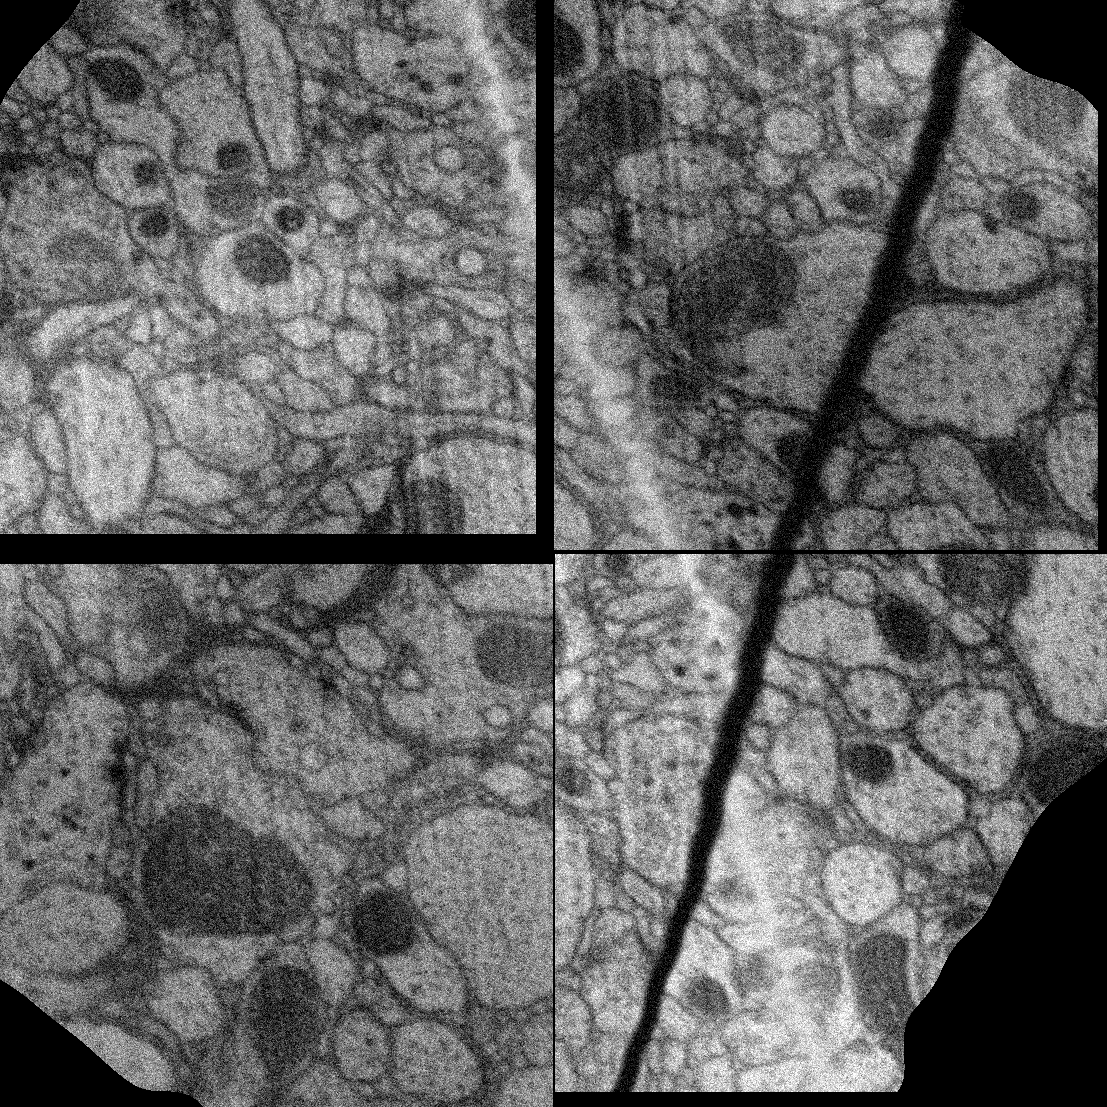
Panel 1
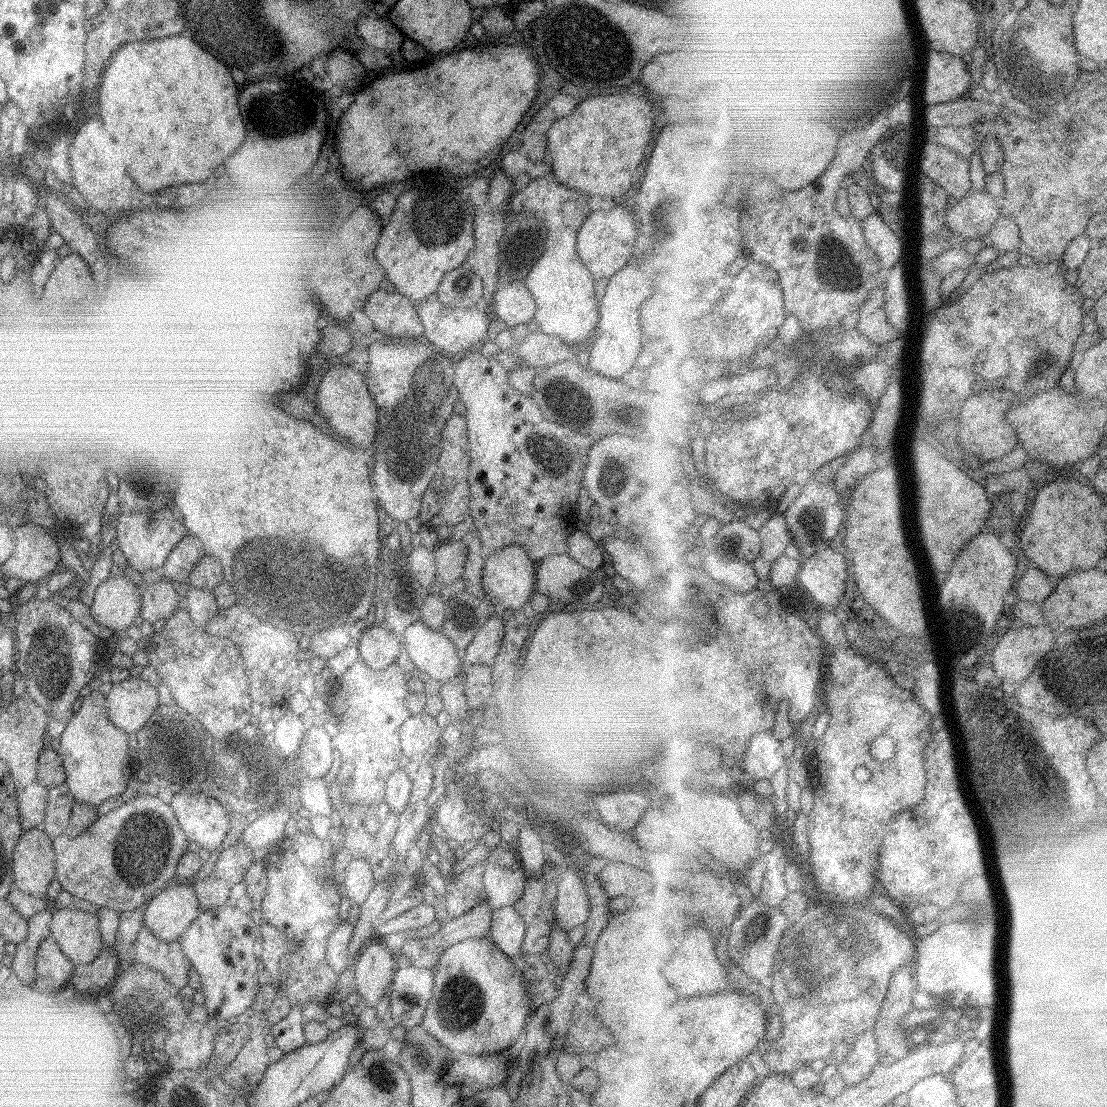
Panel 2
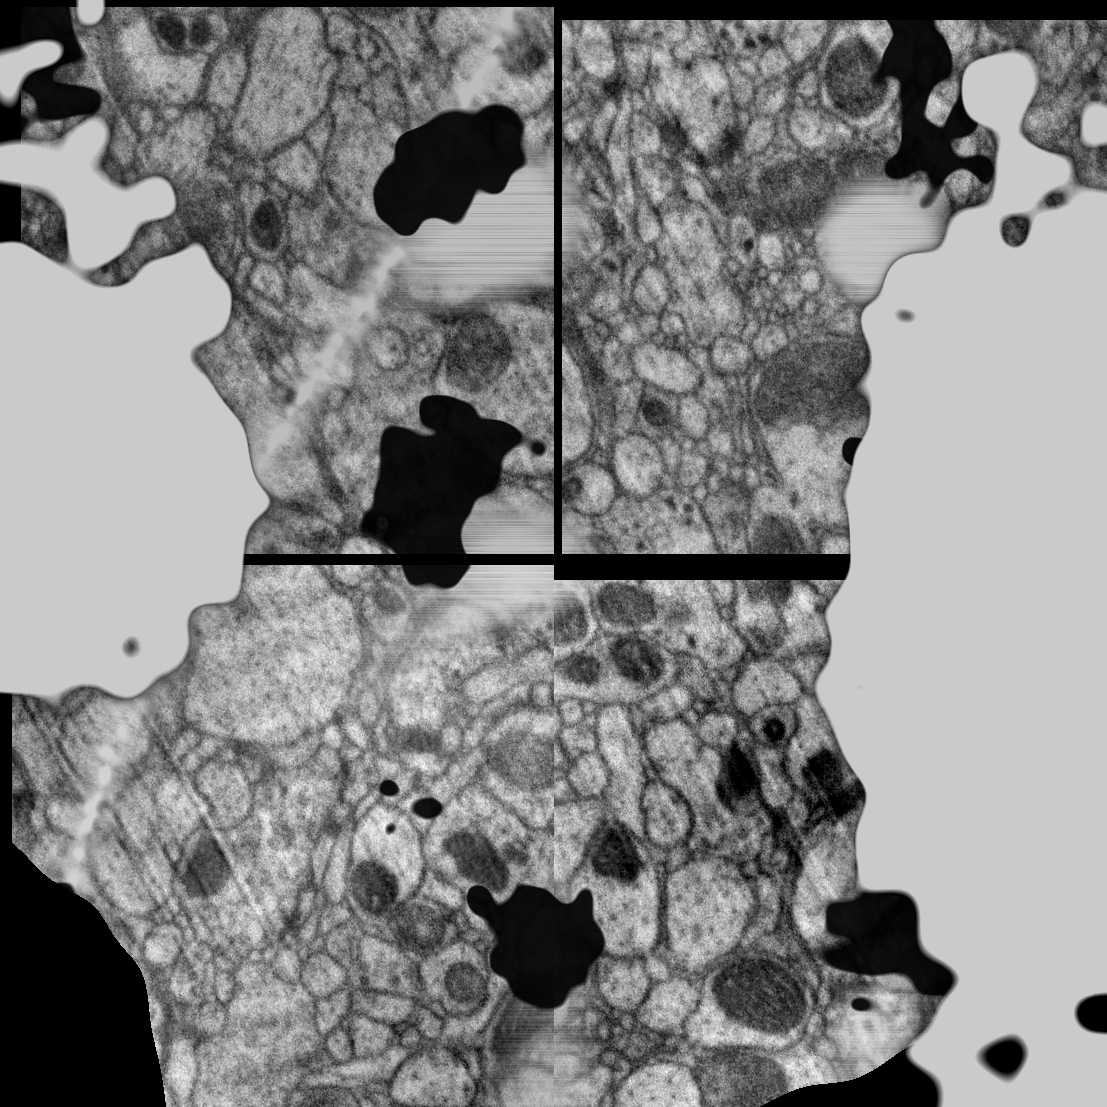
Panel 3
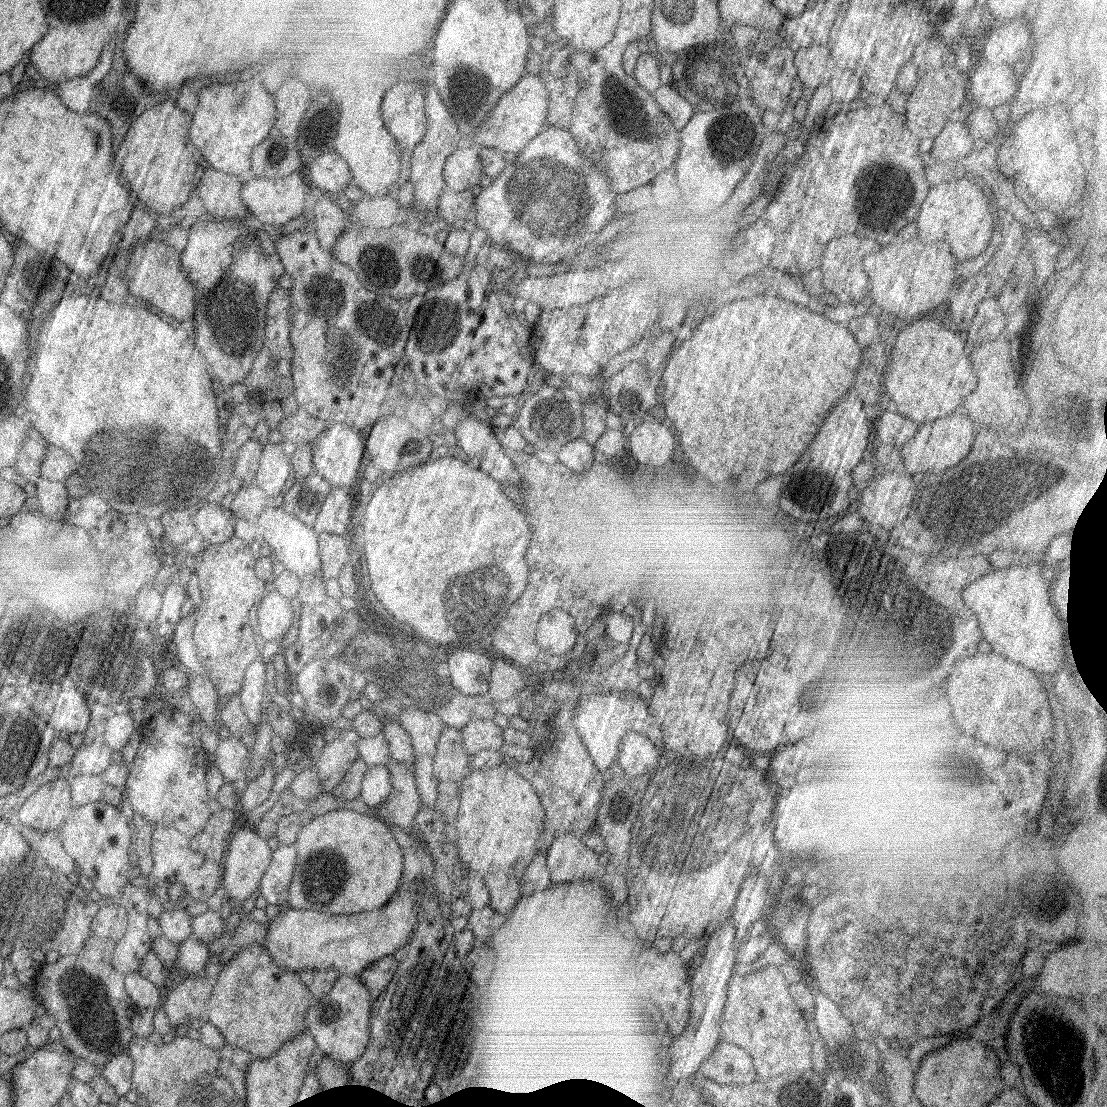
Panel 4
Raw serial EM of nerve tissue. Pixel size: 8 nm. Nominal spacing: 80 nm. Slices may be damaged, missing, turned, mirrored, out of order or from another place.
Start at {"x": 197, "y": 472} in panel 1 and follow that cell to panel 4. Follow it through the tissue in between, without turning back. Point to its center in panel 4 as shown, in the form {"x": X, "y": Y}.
{"x": 570, "y": 861}

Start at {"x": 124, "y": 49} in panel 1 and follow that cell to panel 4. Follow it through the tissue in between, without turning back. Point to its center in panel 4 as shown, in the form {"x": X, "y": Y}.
{"x": 273, "y": 1084}

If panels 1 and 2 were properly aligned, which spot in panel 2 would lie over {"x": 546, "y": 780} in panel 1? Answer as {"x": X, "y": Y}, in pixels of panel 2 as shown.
{"x": 802, "y": 543}

